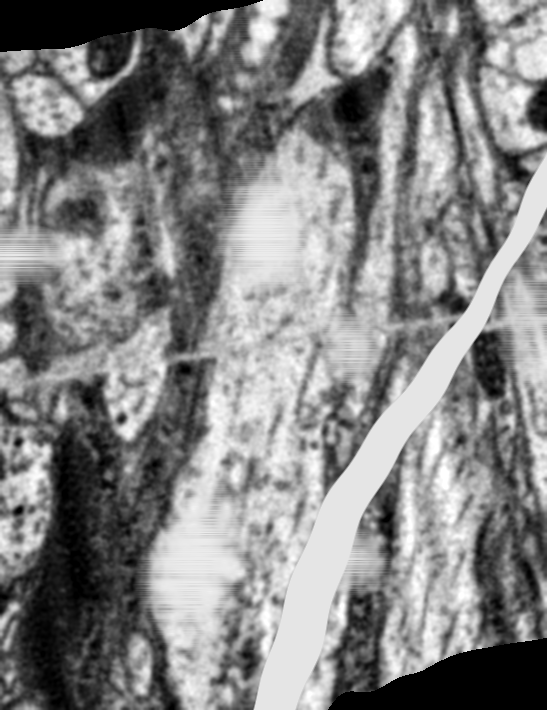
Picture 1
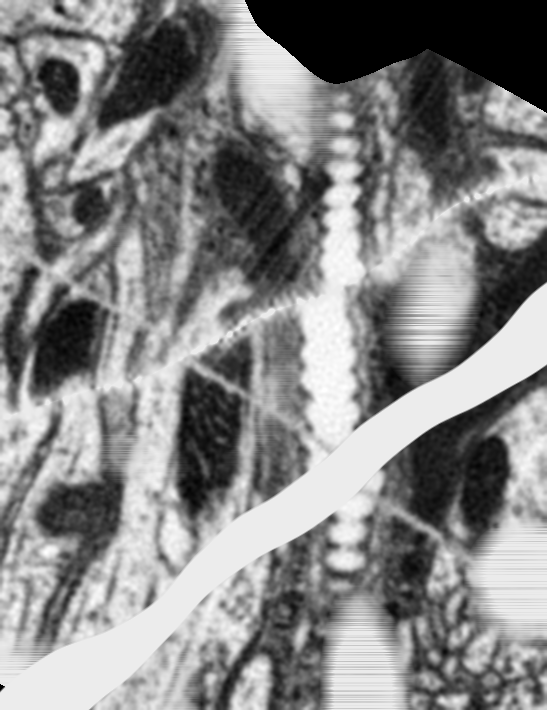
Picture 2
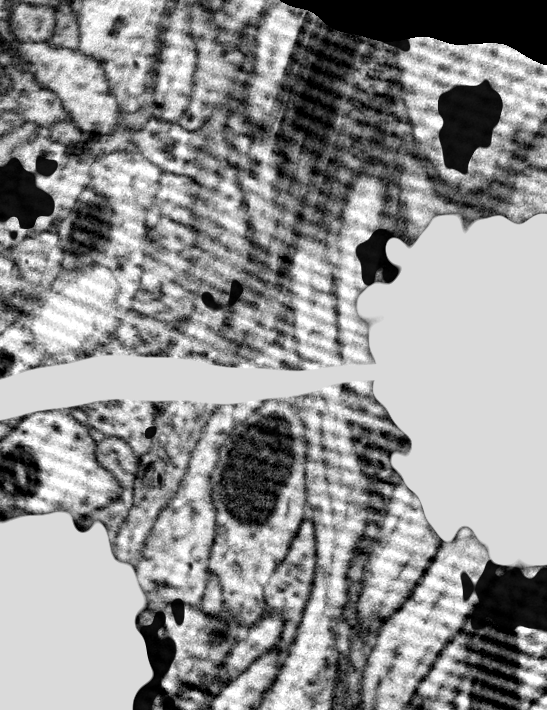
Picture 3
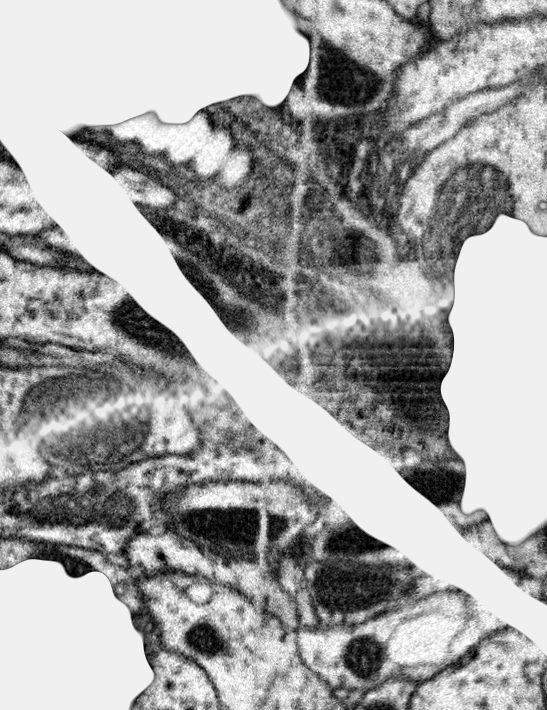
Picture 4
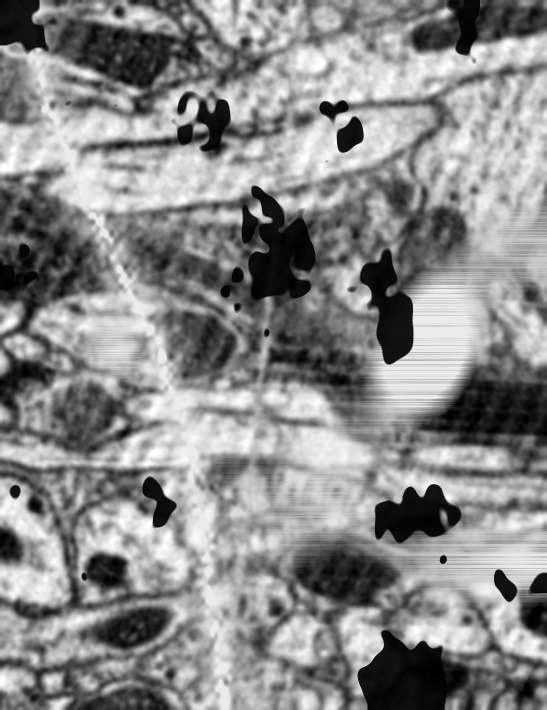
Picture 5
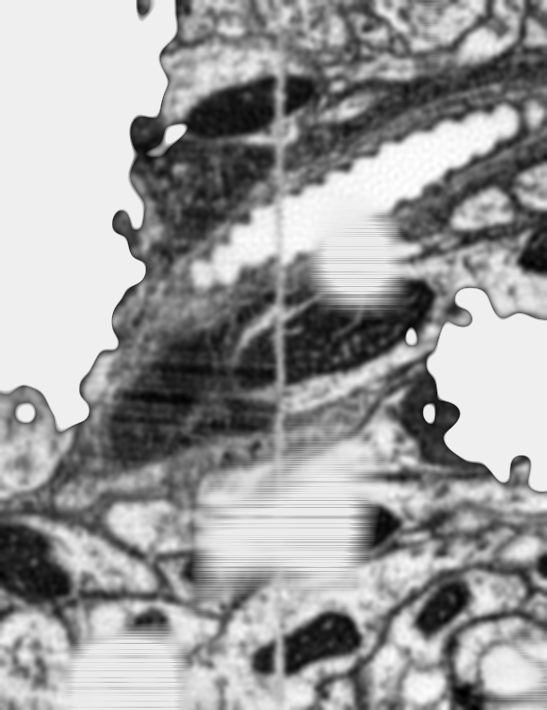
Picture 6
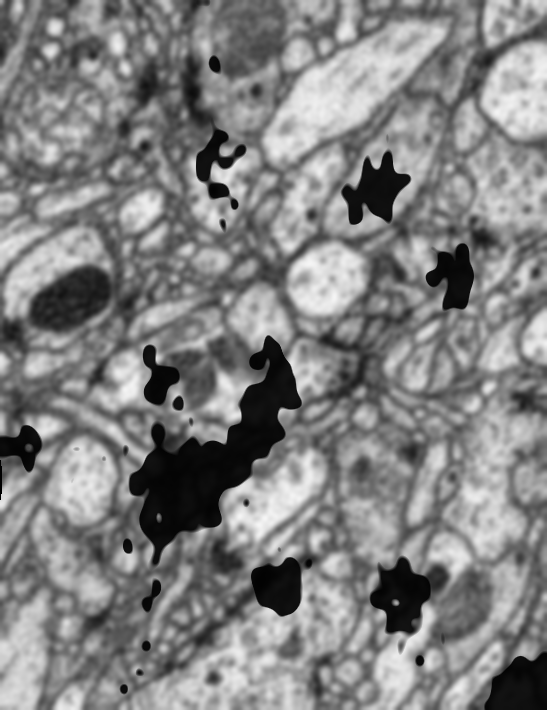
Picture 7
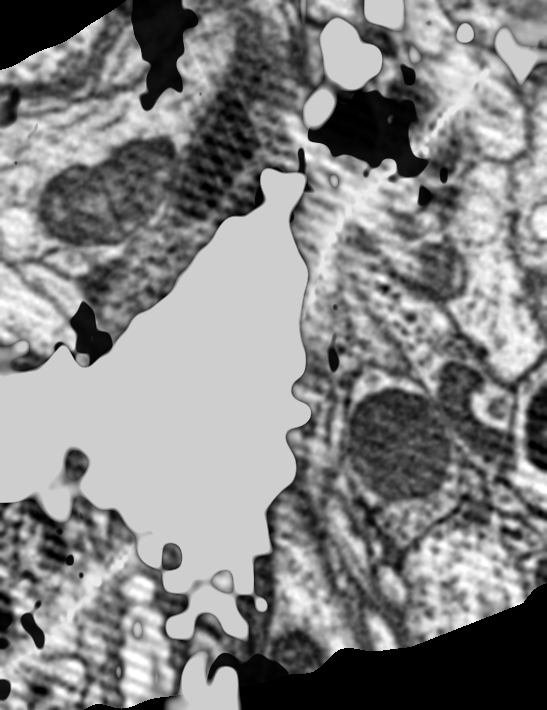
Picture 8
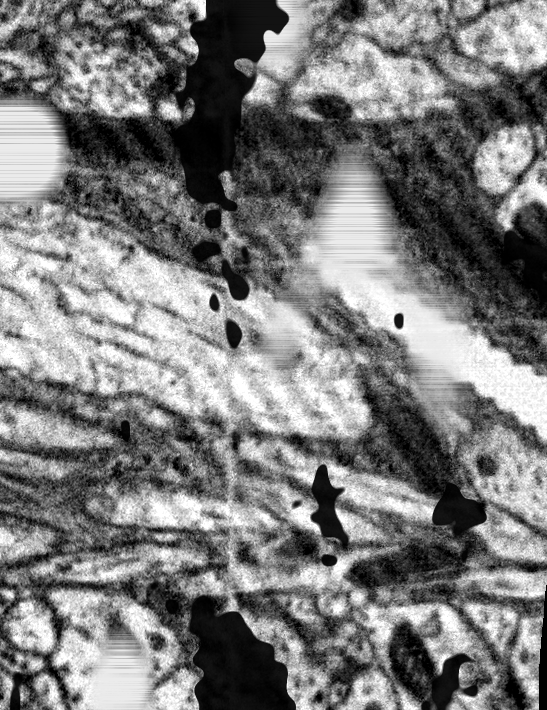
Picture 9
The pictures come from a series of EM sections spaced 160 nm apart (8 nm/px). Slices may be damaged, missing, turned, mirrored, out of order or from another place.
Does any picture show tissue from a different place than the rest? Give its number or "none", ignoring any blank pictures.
7

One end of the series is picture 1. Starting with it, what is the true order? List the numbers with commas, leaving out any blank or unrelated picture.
1, 9, 2, 6, 4, 8, 5, 3

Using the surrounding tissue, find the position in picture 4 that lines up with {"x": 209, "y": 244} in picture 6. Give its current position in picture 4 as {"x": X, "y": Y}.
{"x": 368, "y": 222}

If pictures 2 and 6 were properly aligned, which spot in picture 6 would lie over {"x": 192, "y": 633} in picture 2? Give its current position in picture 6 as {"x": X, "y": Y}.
{"x": 492, "y": 287}

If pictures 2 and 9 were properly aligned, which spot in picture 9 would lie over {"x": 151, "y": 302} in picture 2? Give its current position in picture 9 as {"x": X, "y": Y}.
{"x": 254, "y": 451}

